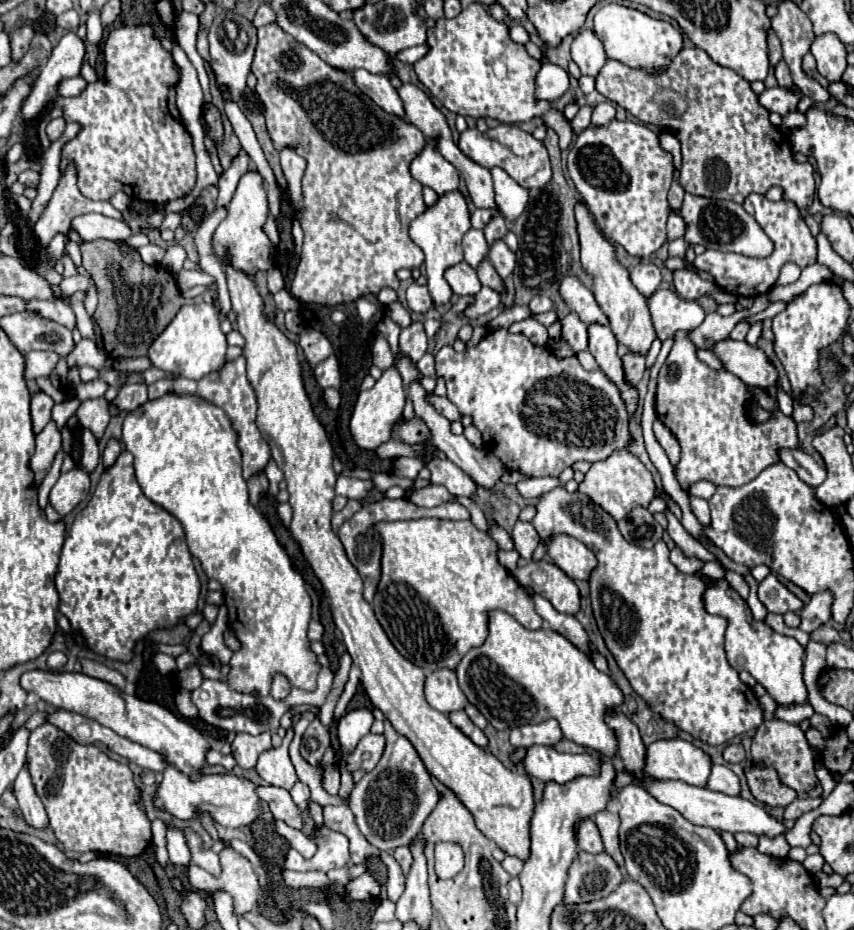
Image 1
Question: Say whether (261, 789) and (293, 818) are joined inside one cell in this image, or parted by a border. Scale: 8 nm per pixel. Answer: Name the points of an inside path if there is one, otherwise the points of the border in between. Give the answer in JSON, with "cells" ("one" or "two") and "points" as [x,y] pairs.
{"cells":"one","points":[[291,808]]}

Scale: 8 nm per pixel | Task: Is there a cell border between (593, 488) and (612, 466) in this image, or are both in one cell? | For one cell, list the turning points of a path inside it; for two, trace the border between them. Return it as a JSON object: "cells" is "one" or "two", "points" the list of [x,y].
{"cells":"one","points":[[591,484]]}

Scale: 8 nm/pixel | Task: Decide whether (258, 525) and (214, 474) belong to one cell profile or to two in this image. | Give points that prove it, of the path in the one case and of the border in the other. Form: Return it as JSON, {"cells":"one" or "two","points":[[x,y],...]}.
{"cells":"one","points":[[230,505]]}

